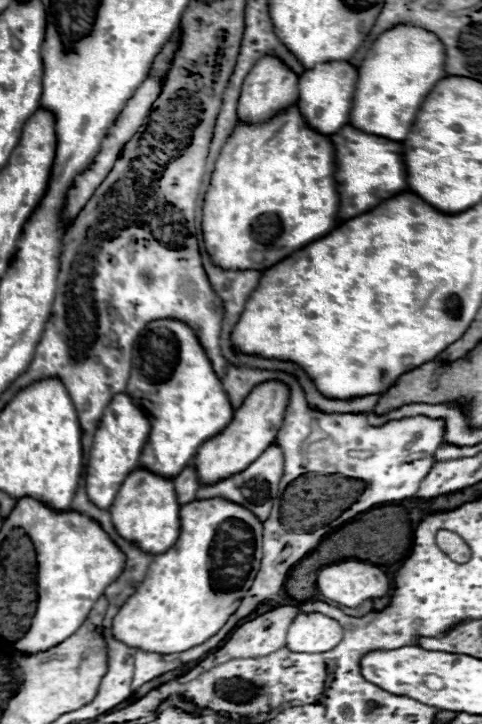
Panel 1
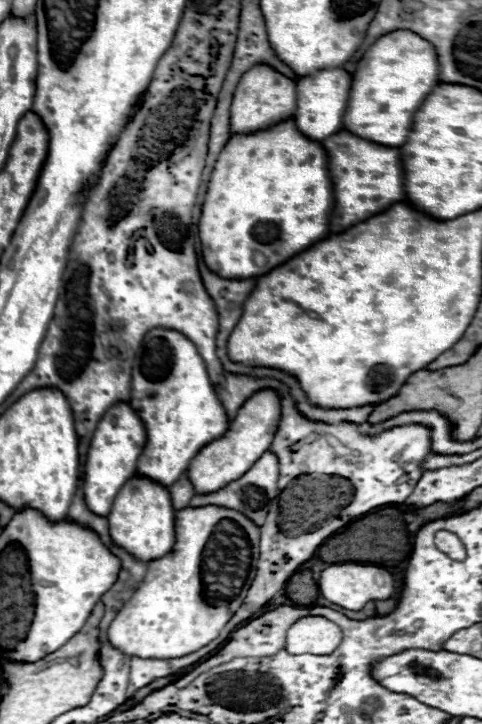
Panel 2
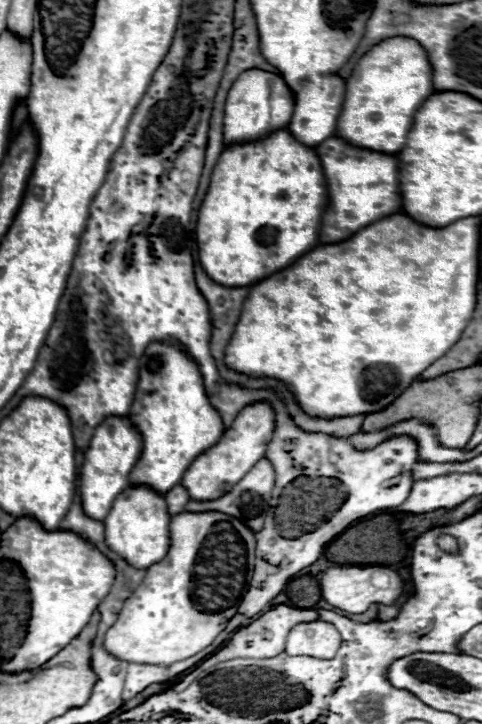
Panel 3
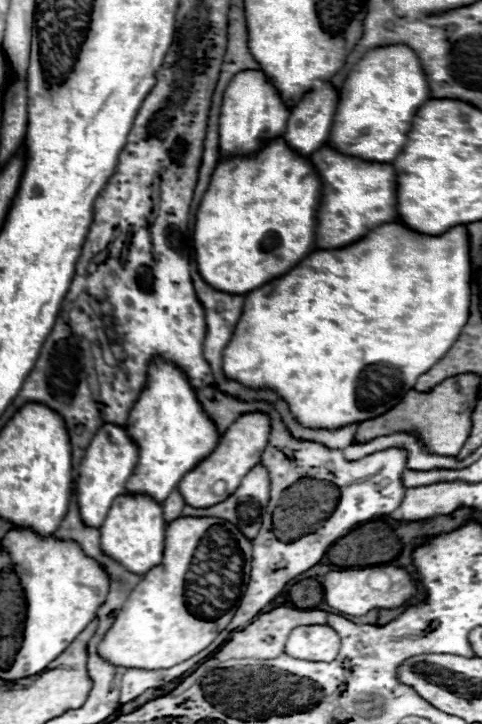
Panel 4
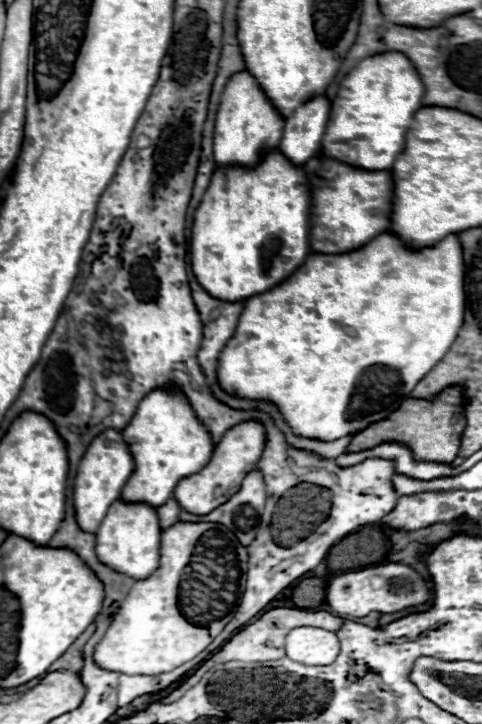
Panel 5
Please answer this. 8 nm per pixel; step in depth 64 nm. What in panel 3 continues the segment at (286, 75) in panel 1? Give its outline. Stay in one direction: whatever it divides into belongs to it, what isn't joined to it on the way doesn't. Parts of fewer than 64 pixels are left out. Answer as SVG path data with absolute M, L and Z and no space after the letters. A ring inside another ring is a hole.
M258 68L242 72L240 80L236 80L236 84L232 86L224 112L226 146L242 140L258 140L266 134L272 134L276 128L282 128L290 122L292 112L294 112L294 94L278 74Z

